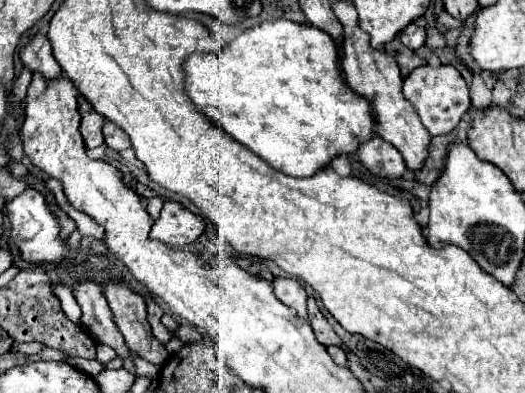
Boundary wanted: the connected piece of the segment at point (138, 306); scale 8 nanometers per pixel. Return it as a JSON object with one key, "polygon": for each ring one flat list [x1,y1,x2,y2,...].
{"polygon":[[107,283,103,291,127,347,149,363,165,364,170,354,152,334,144,298,133,291,121,295,121,289,129,287,123,283]]}

